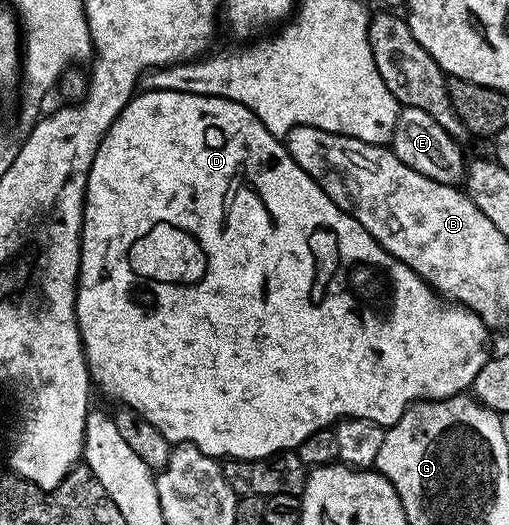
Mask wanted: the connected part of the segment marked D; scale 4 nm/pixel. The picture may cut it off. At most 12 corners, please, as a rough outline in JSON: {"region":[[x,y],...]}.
{"region":[[243,103],[85,188],[89,375],[255,459],[464,394],[490,330]]}

